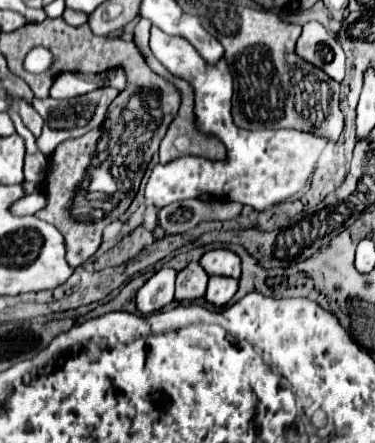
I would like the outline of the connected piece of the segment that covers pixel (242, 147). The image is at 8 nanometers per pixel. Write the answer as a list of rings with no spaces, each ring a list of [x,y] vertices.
[[[157,26],[151,28],[151,40],[149,40],[151,52],[153,56],[165,64],[171,72],[175,72],[177,76],[185,78],[191,82],[191,86],[195,88],[195,108],[197,108],[197,128],[201,132],[207,134],[215,134],[227,148],[227,156],[225,160],[211,161],[207,158],[195,158],[195,156],[187,156],[187,158],[175,158],[175,162],[169,164],[157,164],[151,172],[151,178],[145,186],[145,198],[157,206],[163,208],[171,202],[188,198],[196,198],[200,194],[206,192],[209,196],[215,196],[217,200],[235,200],[247,206],[253,206],[255,210],[267,210],[279,202],[285,202],[287,198],[291,198],[293,194],[297,194],[303,184],[309,180],[309,176],[315,170],[315,162],[319,158],[319,154],[323,152],[323,148],[327,146],[327,142],[315,134],[309,132],[297,132],[297,130],[243,130],[237,128],[231,116],[231,96],[233,96],[233,78],[231,72],[225,64],[225,60],[219,60],[215,66],[207,66],[207,62],[199,56],[199,52],[185,40],[179,36],[167,36],[163,30],[159,30]]]

